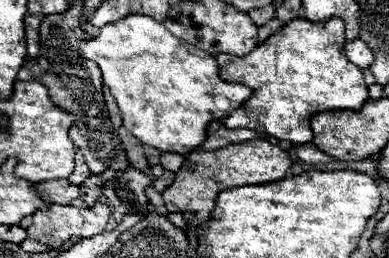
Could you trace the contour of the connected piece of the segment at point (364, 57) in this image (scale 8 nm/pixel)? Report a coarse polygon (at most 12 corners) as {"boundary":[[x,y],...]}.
{"boundary":[[353,39],[345,43],[345,55],[361,69],[373,63],[371,49]]}

